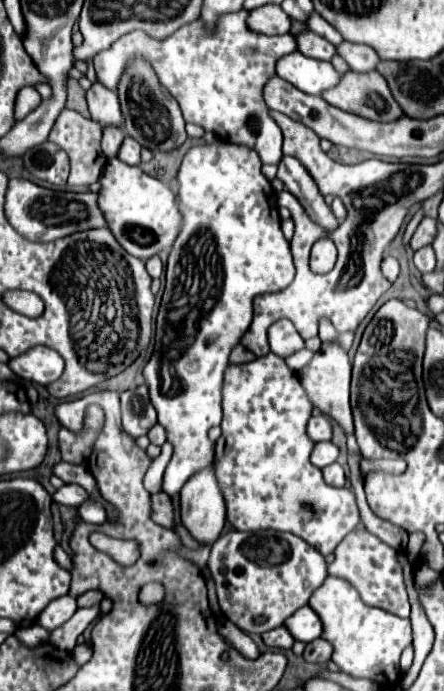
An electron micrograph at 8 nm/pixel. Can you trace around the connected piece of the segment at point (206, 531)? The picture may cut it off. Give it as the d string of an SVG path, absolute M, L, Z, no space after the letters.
M215 464L191 476L181 490L181 522L201 544L213 544L225 524L225 498L215 476Z

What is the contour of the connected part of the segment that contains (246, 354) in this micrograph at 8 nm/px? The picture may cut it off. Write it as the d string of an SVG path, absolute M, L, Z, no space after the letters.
M235 346L233 348L233 352L231 352L231 364L245 364L245 362L251 362L251 360L255 360L255 354L253 352L249 352L245 346Z

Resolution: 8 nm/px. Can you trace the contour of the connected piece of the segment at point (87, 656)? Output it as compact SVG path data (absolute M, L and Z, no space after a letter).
M79 643L72 651L72 656L79 667L87 663L92 657L92 647L88 643Z

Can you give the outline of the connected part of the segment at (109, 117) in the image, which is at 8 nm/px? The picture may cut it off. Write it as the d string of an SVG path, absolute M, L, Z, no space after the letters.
M99 82L91 86L87 92L89 102L89 114L91 120L103 124L103 126L117 126L123 128L123 114L119 106L119 98L115 92L103 88Z

